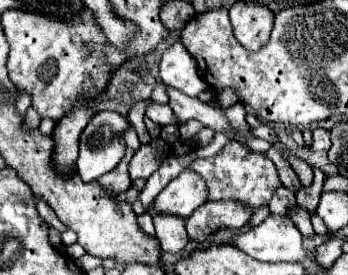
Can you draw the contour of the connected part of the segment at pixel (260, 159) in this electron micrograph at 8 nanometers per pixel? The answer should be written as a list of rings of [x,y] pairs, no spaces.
[[[228,141],[212,157],[194,159],[188,169],[198,173],[206,181],[210,201],[234,199],[244,207],[248,207],[252,213],[260,207],[268,207],[272,195],[280,187],[276,165],[262,153],[250,153],[250,149],[244,149],[244,145],[238,145],[238,141]]]

